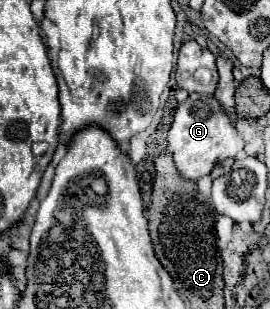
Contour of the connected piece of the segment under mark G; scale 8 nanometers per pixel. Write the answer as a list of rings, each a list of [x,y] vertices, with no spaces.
[[[189,94],[175,110],[173,124],[167,134],[167,150],[175,160],[175,168],[187,180],[197,180],[209,174],[219,162],[227,158],[237,158],[243,152],[243,138],[233,126],[231,118],[225,114],[215,96],[209,94]]]

